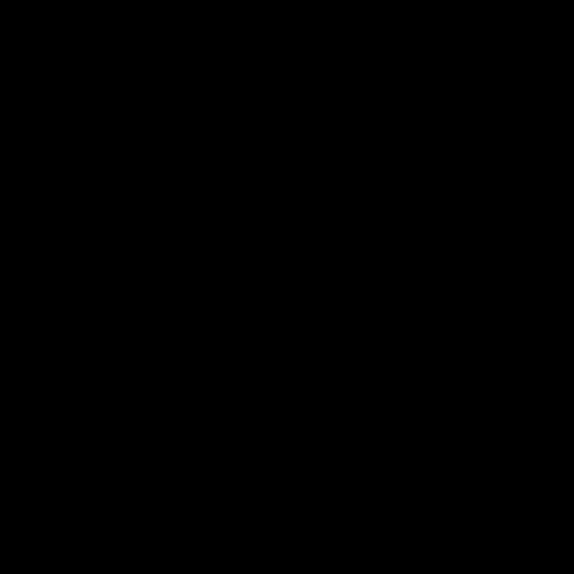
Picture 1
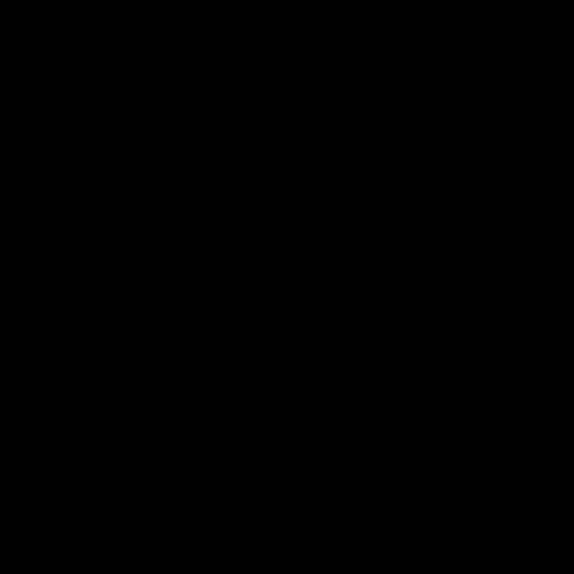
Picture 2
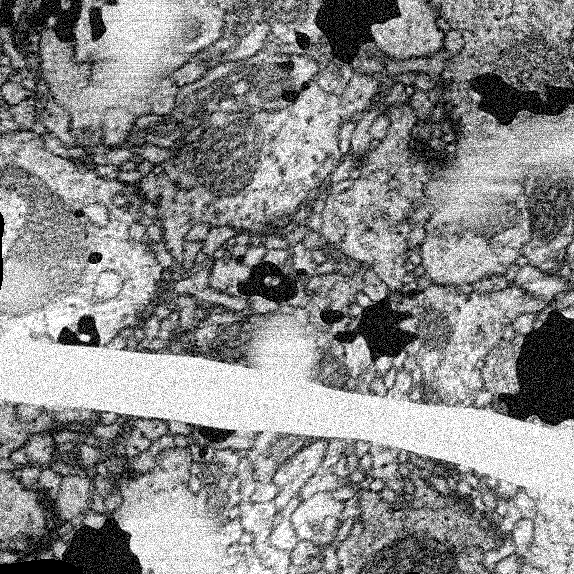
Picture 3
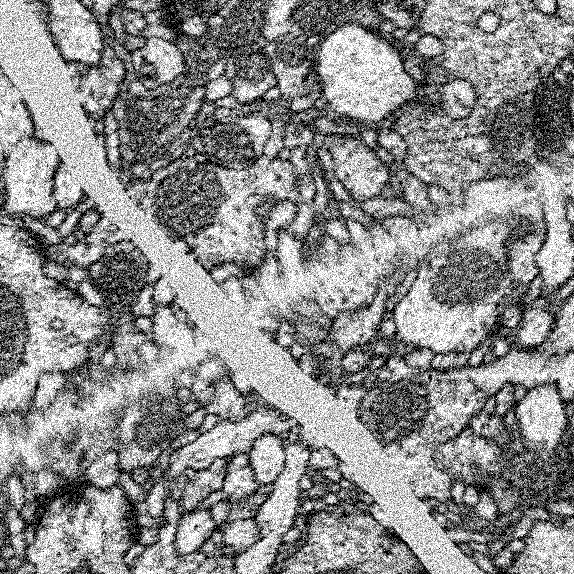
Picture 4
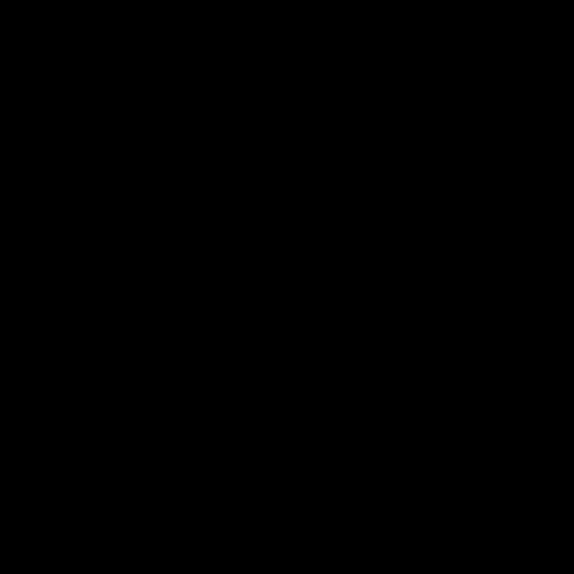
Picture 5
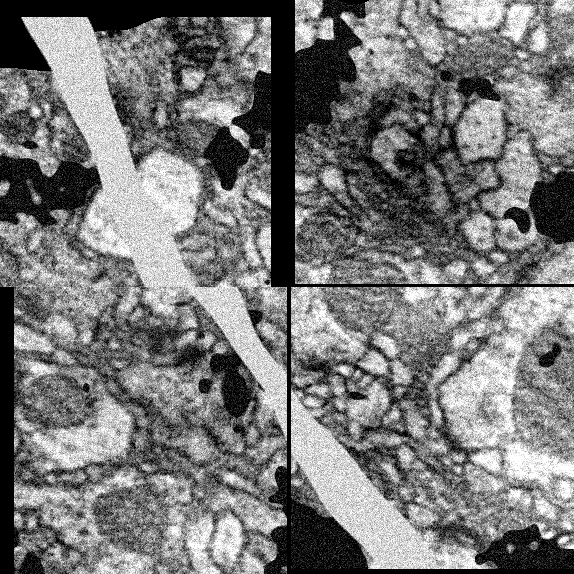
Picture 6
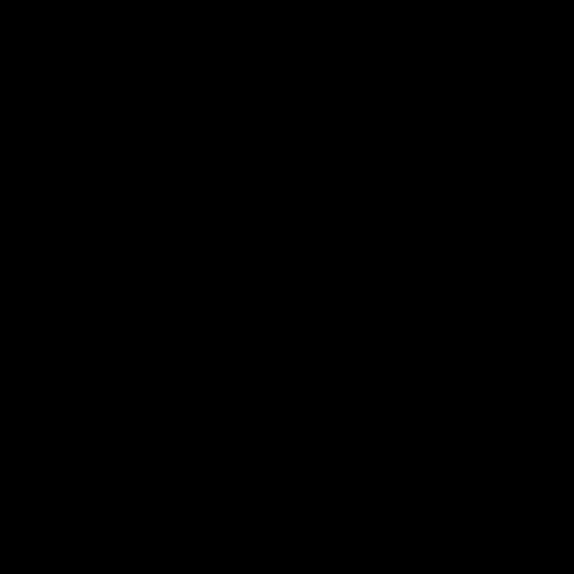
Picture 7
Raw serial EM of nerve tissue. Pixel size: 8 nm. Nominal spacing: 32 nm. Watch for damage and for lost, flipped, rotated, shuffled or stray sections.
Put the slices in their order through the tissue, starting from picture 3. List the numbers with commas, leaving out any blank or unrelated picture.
3, 6, 4

